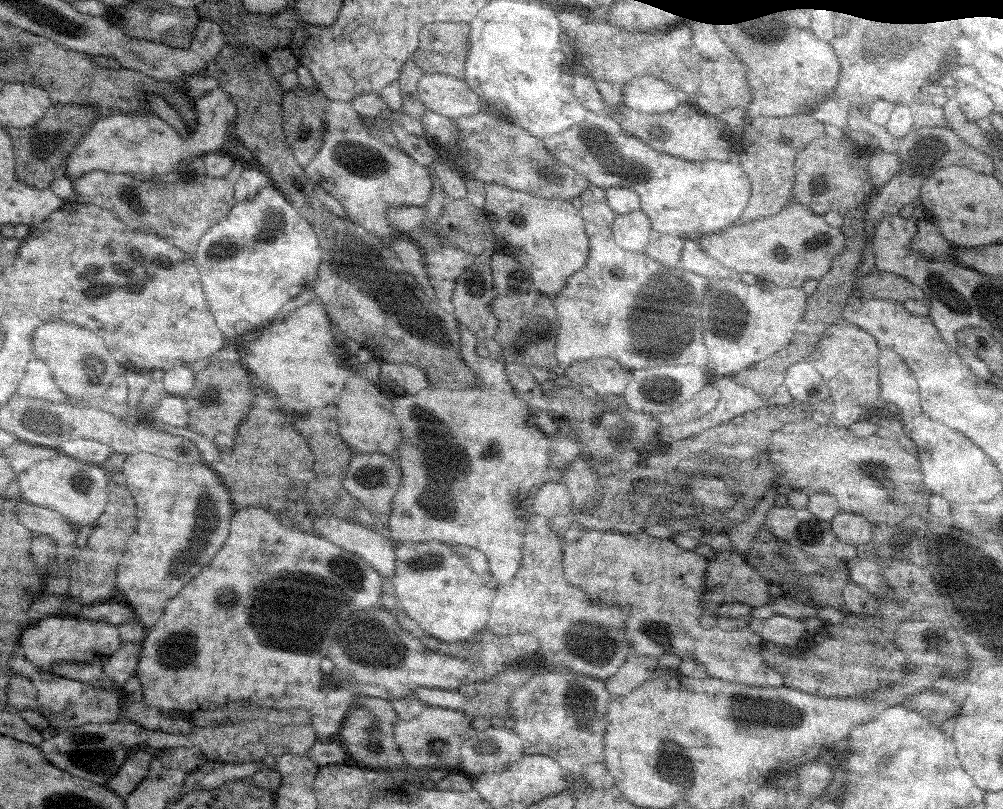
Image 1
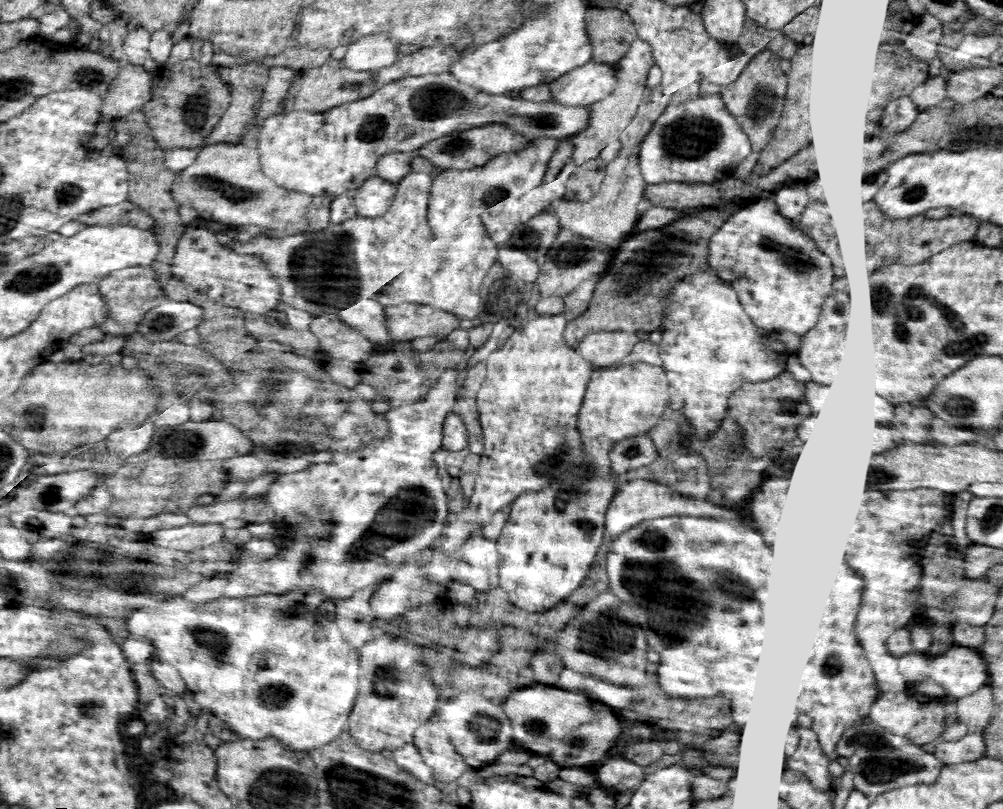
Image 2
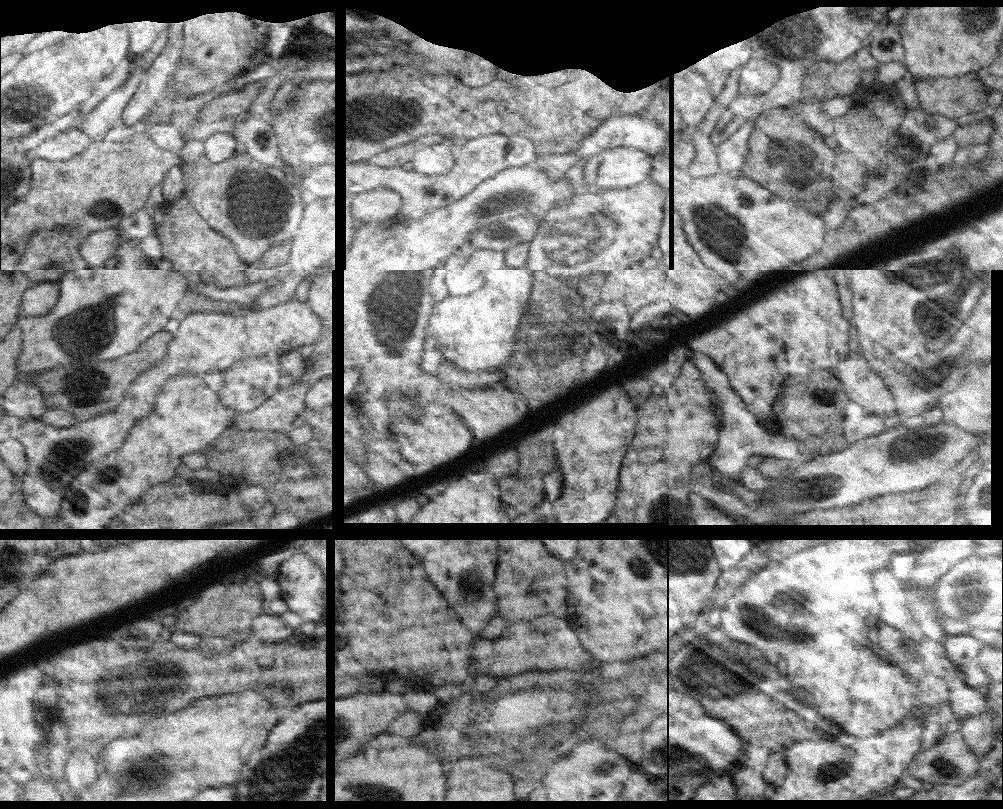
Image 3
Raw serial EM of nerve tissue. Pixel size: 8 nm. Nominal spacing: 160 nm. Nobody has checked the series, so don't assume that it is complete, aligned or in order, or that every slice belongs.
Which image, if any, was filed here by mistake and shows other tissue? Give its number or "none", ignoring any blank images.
none

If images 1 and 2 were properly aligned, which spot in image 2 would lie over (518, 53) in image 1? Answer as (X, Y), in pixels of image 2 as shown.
(529, 29)

